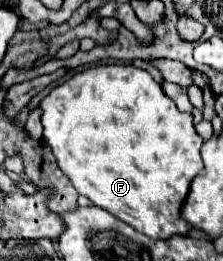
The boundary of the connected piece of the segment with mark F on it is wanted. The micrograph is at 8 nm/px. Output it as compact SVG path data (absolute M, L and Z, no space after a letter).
M94 65L88 67L76 75L72 75L68 81L64 81L62 85L54 87L38 105L42 109L42 125L44 125L44 141L52 147L52 153L58 161L58 167L64 171L64 175L72 181L74 189L88 197L94 205L106 209L108 213L116 215L118 219L122 219L124 223L132 225L134 229L138 229L140 233L152 237L152 239L168 239L172 235L186 235L190 225L186 221L182 221L178 217L180 207L188 195L190 189L190 181L194 179L194 175L198 175L202 171L202 159L200 159L200 147L202 147L202 137L196 133L194 123L192 123L192 115L190 113L182 113L176 109L176 105L170 101L170 97L166 97L166 93L162 91L162 87L152 79L152 75L144 69L136 69L134 65Z

